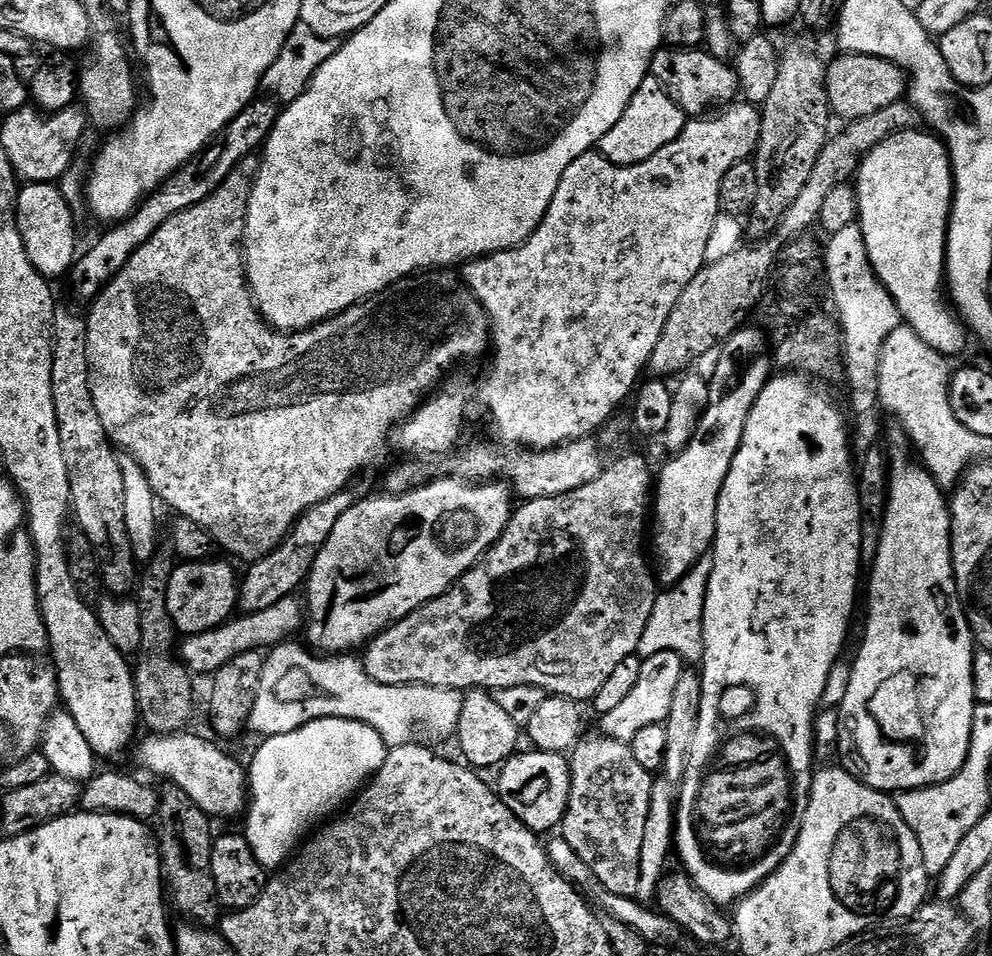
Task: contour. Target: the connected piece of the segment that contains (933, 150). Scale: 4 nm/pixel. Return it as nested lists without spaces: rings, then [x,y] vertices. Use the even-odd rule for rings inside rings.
[[[912,134],[888,137],[861,160],[859,173],[854,180],[858,225],[864,232],[873,272],[897,304],[901,321],[914,329],[926,346],[938,350],[943,356],[955,358],[967,346],[970,336],[957,313],[946,303],[948,220],[952,216],[954,191],[951,161],[937,139],[934,141],[928,136],[908,135]]]

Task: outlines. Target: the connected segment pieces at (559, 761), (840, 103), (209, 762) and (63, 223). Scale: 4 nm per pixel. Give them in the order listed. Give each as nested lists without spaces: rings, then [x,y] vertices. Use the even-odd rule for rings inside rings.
[[[531,751],[513,756],[503,765],[499,775],[501,774],[500,780],[504,783],[503,795],[512,805],[516,817],[533,832],[544,834],[547,828],[558,827],[568,812],[569,757],[558,752]]]
[[[855,54],[841,55],[841,60],[836,60],[833,64],[829,63],[826,68],[824,77],[824,90],[826,93],[826,104],[836,116],[841,116],[844,122],[851,122],[860,118],[870,118],[870,114],[878,114],[878,110],[882,110],[891,104],[901,103],[903,94],[906,92],[906,84],[902,79],[901,73],[897,71],[893,65],[874,58],[873,56],[858,56]]]
[[[187,731],[175,734],[152,734],[140,748],[140,764],[148,772],[177,784],[192,795],[195,807],[201,808],[213,818],[236,816],[250,800],[250,776],[228,752],[223,752],[215,739],[192,736]]]
[[[29,184],[19,193],[16,221],[20,224],[22,242],[30,262],[45,278],[64,276],[75,260],[77,263],[76,220],[72,217],[72,208],[56,184]]]

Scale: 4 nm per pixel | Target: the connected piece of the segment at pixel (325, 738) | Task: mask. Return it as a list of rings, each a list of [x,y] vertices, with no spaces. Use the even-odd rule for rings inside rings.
[[[325,714],[321,720],[311,720],[306,726],[290,734],[272,736],[260,748],[256,764],[260,767],[260,777],[254,780],[254,804],[256,800],[257,818],[255,849],[265,861],[280,864],[300,843],[305,843],[304,835],[325,823],[324,816],[331,817],[356,791],[363,789],[390,759],[389,745],[370,725],[360,720],[345,720],[339,714]]]

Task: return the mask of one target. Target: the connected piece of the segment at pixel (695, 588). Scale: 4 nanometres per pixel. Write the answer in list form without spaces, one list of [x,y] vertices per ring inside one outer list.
[[[705,558],[700,560],[695,566],[688,571],[688,575],[675,585],[665,594],[657,595],[656,605],[654,606],[654,614],[650,618],[650,622],[646,626],[646,634],[640,643],[639,655],[647,658],[658,654],[659,652],[677,652],[678,655],[684,657],[685,661],[699,661],[704,650],[704,603],[706,602],[706,594],[708,593],[708,583],[710,582],[710,574],[712,573],[712,561]]]

